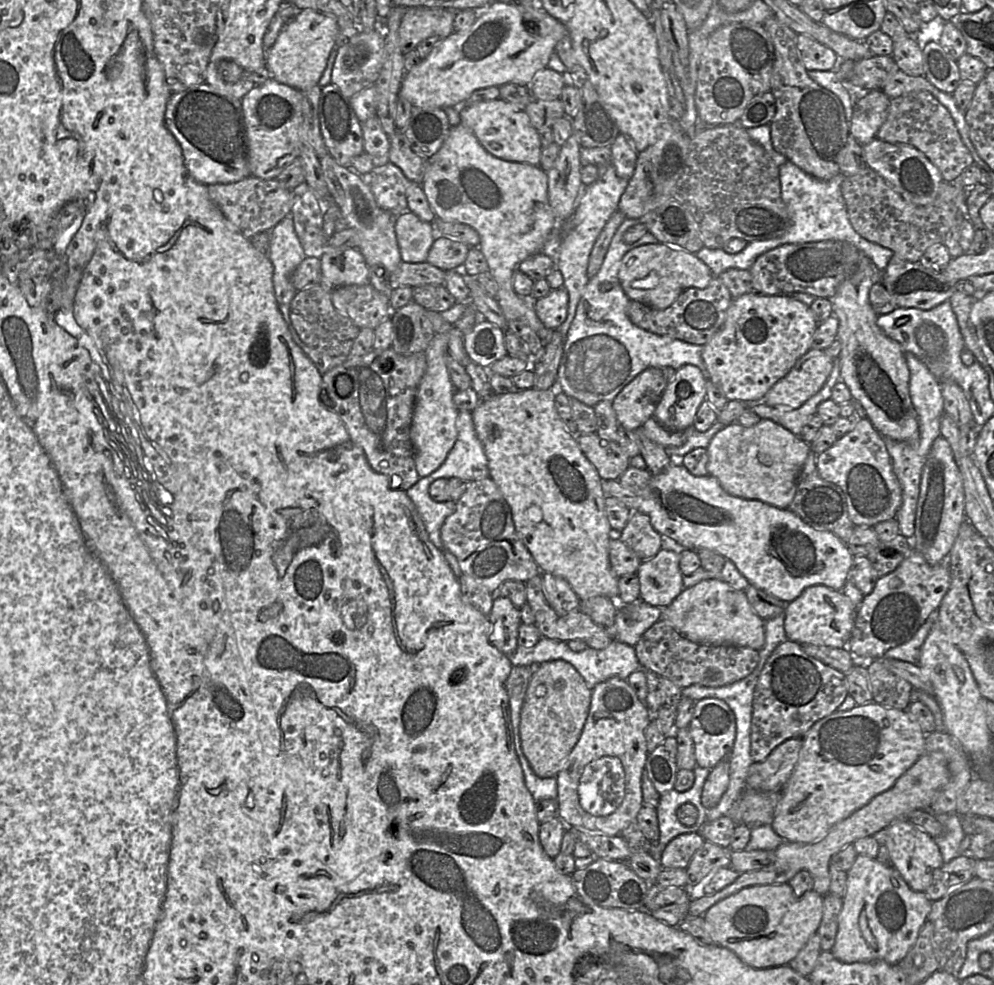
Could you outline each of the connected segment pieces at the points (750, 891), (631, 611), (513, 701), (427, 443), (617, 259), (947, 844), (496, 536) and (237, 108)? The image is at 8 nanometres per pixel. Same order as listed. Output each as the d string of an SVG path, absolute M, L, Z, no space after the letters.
M789 883L755 885L741 889L712 905L705 913L706 932L714 944L732 951L745 964L772 968L789 964L810 937L817 933L823 916L823 896L814 890L796 895Z
M640 597L630 604L619 604L621 609L617 611L615 617L616 634L613 637L622 643L635 646L642 635L661 618L662 609L666 607L657 607L643 601Z
M512 666L511 672L506 680L510 721L517 757L522 755L525 756L522 752L519 726L521 709L530 678L531 671L529 666Z
M435 333L427 349L424 351L427 368L416 392L410 426L410 438L414 447L415 466L420 477L430 475L441 466L457 439L456 421L459 410L453 402L455 388L446 365L447 353L448 336Z
M625 218L611 240L599 272L585 286L569 327L558 367L557 388L568 397L591 407L600 401L613 401L628 383L650 367L672 367L678 370L683 365L691 364L701 370L706 380L710 379L702 358L702 345L646 331L633 324L627 315L630 299L618 278L621 260L633 248L659 243L647 232L638 241L626 244L622 239L623 235L636 224L640 224L639 219Z
M957 813L934 815L943 826L943 833L934 839L940 849L944 863L961 856L959 845L964 839L960 815Z
M490 477L471 481L455 503L455 511L441 527L441 541L444 548L456 557L462 574L472 577L490 593L496 594L507 580L526 583L543 573L519 537L510 506Z
M203 83L187 90L172 93L163 113L164 124L178 142L189 174L204 185L235 183L251 176L241 100Z

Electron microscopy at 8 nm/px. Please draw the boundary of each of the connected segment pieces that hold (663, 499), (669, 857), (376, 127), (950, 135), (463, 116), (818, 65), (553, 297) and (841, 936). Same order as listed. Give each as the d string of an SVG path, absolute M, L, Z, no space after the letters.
M679 460L672 462L659 474L652 475L648 485L640 491L624 488L618 480L603 480L605 496L622 501L630 510L647 514L654 529L667 535L685 549L706 548L734 563L750 585L777 599L789 603L809 586L824 585L842 591L850 578L854 556L848 546L829 531L816 530L788 509L780 509L760 500L748 500L727 493L717 478L709 474L694 476Z
M686 833L675 837L662 851L659 862L663 868L684 868L694 853L703 845L704 838L698 833Z
M377 116L362 122L361 128L364 152L371 157L374 168L384 166L389 162L390 141Z
M928 91L911 92L892 98L886 121L877 132L877 138L891 144L908 144L922 153L938 168L944 181L955 181L974 163L964 145L948 110Z
M502 99L465 104L459 107L460 124L469 128L483 148L493 156L519 163L539 166L542 146L538 131L527 113Z
M797 34L797 48L806 70L832 70L840 59L827 46L805 34Z
M564 287L552 289L545 297L532 300L535 312L548 329L557 329L567 317L568 293Z
M862 854L856 856L847 872L842 900L833 956L844 963L883 960L892 965L914 945L933 903L924 892L912 890L893 866Z

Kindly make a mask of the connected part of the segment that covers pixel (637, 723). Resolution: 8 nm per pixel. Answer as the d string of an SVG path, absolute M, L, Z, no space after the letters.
M613 677L592 689L590 708L580 738L556 775L557 816L566 826L616 836L636 821L643 806L641 779L648 755L645 730L653 717L626 680Z

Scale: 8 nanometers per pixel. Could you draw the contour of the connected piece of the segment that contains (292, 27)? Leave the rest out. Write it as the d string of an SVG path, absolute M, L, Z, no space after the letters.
M305 9L279 33L267 53L266 68L279 83L306 91L317 85L326 67L330 52L336 46L337 21L318 10Z

